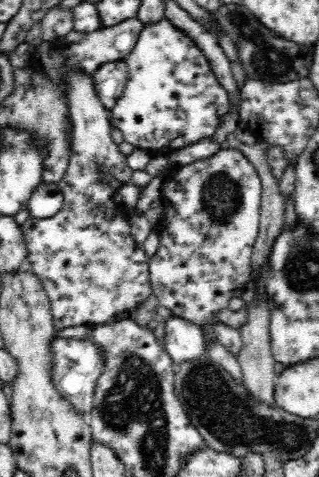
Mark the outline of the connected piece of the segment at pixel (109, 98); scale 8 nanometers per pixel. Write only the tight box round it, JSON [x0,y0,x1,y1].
[92,61,127,110]

